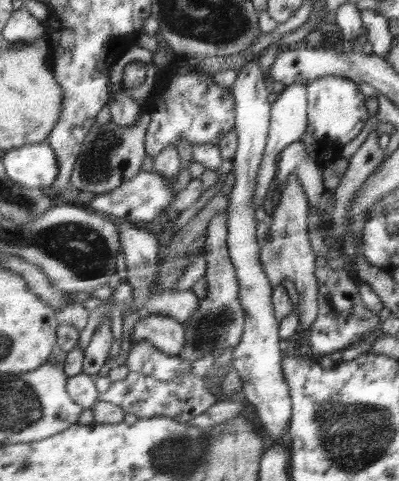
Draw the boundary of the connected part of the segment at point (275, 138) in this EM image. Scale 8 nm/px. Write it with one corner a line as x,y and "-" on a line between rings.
293,83
281,93
275,95
272,106
271,134
268,135
268,145
263,153
262,165
259,166
258,181
256,182
253,206
262,205
272,181
275,179
280,152
294,141
301,139
307,128
307,84

